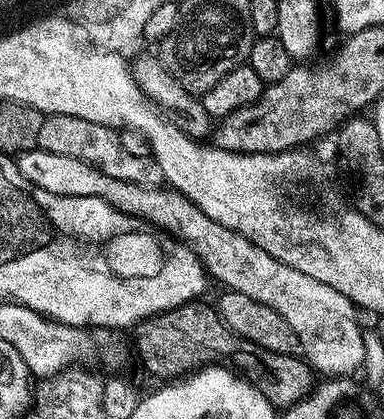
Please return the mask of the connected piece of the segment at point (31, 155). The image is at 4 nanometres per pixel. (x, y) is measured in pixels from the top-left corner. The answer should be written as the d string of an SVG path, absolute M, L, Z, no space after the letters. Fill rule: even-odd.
M38 147L18 154L17 164L31 183L45 187L45 191L53 195L101 199L117 211L140 217L142 221L148 221L156 229L182 241L199 256L203 268L223 287L241 291L241 295L249 295L249 299L257 299L257 303L273 307L273 311L277 311L277 315L281 315L281 319L297 331L297 339L301 339L303 348L302 356L312 370L327 373L323 375L335 379L343 379L362 370L365 333L351 318L352 303L341 295L341 291L333 291L329 283L317 283L317 279L309 279L309 275L293 271L293 267L273 259L269 251L261 251L261 247L245 239L245 235L229 231L229 227L221 227L221 223L209 219L209 215L205 215L205 211L197 208L185 194L170 187L138 185L125 179L113 179L113 175L105 175L105 171L82 161L80 157L57 155Z

